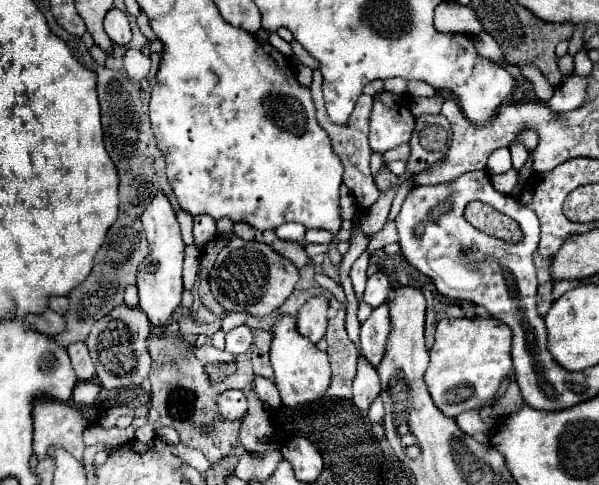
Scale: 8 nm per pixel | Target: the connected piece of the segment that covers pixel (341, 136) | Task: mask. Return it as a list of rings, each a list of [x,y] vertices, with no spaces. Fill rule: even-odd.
[[[319,70],[313,72],[313,84],[311,84],[311,94],[315,98],[315,106],[317,106],[317,118],[319,118],[319,124],[327,130],[327,134],[331,134],[331,144],[333,144],[333,150],[335,154],[343,160],[345,164],[345,174],[343,174],[343,184],[347,188],[351,188],[355,200],[357,200],[357,206],[361,208],[361,212],[367,212],[379,198],[379,188],[375,184],[375,178],[371,174],[371,168],[369,168],[369,158],[371,158],[371,146],[369,146],[369,118],[371,118],[371,108],[373,108],[373,98],[363,94],[359,100],[357,100],[357,106],[351,114],[351,122],[347,126],[337,126],[333,124],[327,116],[327,110],[325,108],[325,102],[323,94],[321,94],[321,82],[323,82],[323,76]]]

